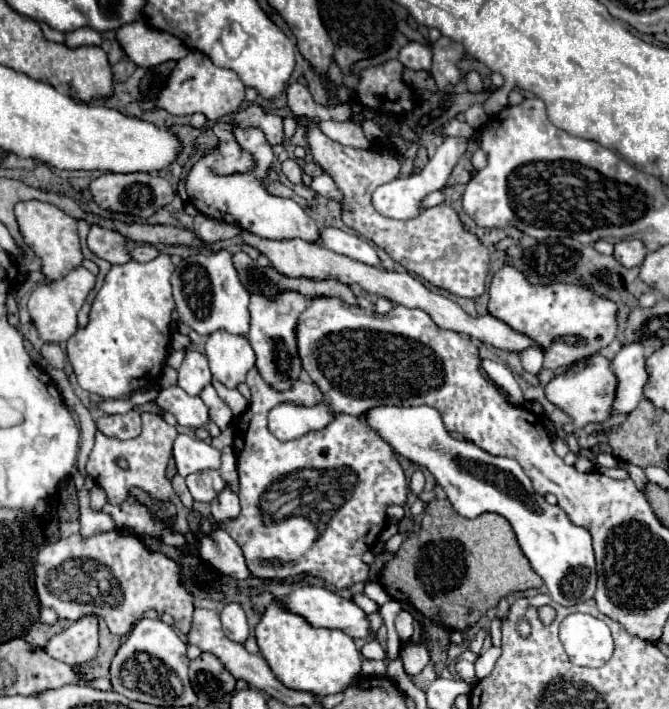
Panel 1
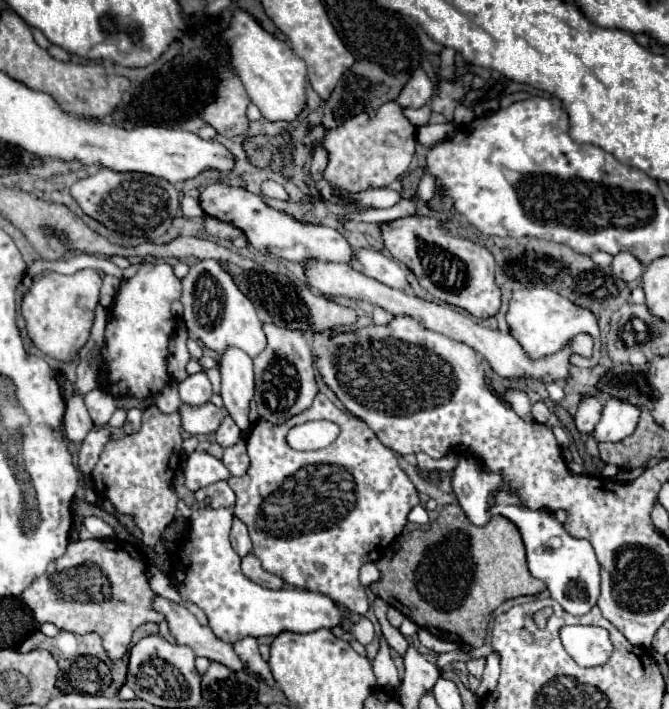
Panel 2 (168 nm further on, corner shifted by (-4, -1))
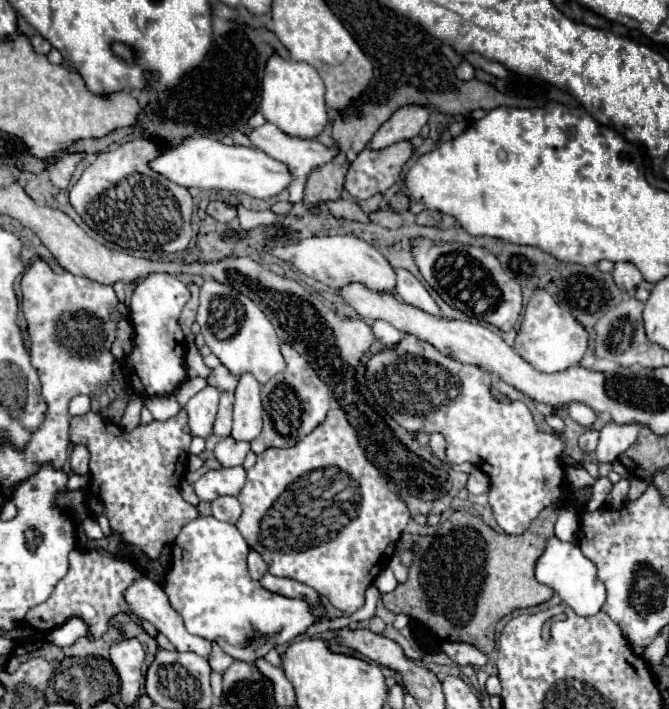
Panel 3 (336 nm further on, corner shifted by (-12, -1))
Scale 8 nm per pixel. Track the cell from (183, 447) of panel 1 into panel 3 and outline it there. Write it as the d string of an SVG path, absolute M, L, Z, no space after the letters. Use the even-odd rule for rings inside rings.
M220 467L210 469L194 483L194 491L202 501L214 501L220 495L238 495L246 481L242 467Z

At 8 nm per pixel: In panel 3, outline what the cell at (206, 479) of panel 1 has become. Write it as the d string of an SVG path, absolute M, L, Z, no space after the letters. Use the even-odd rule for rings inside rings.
M224 495L224 497L214 499L210 505L212 505L212 515L214 515L216 519L220 519L220 521L236 523L238 517L240 517L240 513L242 513L240 503L238 503L236 497L228 497L228 495Z

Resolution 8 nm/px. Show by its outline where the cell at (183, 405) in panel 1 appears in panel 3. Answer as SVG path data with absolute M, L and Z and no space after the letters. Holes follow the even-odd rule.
M222 393L220 409L218 409L218 415L214 421L214 429L212 429L214 435L220 435L220 437L230 435L230 431L232 431L232 401L234 401L232 393Z

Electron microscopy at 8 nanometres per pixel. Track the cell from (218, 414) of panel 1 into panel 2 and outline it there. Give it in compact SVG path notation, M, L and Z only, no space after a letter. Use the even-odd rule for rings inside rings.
M230 417L224 419L224 423L218 427L218 431L214 435L216 435L216 443L224 449L236 445L242 439L242 431L236 427L236 423Z

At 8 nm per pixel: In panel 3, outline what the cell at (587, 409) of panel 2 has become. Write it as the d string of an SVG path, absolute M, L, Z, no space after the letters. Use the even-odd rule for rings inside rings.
M586 429L580 435L580 447L584 451L594 451L596 449L596 443L598 443L598 431L596 429Z

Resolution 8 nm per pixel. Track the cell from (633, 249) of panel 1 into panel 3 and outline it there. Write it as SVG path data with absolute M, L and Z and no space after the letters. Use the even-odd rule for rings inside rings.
M628 261L616 263L612 275L616 277L616 285L620 285L620 289L626 289L626 291L634 291L644 281L644 277L636 269L636 265L632 265Z

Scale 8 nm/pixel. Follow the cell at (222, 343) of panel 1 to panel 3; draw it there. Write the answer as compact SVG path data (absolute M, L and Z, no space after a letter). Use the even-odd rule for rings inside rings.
M244 373L234 391L234 427L236 441L252 441L262 429L262 403L260 383L252 373Z

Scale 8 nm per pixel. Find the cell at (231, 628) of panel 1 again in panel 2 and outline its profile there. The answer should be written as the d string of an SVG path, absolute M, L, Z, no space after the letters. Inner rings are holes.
M246 637L238 643L234 643L234 651L238 653L238 657L244 663L244 667L248 669L248 673L258 675L268 687L274 687L274 677L272 677L270 665L260 657L254 637Z

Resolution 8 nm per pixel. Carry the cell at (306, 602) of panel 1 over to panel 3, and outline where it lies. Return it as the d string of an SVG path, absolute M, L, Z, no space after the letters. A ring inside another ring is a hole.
M198 517L184 525L180 535L176 537L174 545L174 563L170 573L166 575L164 591L168 593L168 599L172 607L184 617L186 629L192 635L204 637L208 641L218 641L218 645L228 653L230 657L238 661L254 661L258 657L264 657L272 647L290 643L292 639L304 635L310 625L316 623L316 615L312 613L312 605L304 599L290 599L284 595L276 595L268 589L264 589L258 581L254 581L248 575L246 559L240 555L248 555L248 543L232 523L224 523L208 517Z

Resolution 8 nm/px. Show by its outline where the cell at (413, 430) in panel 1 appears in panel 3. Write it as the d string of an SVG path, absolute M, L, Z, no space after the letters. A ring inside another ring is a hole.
M556 535L548 537L546 549L536 563L536 579L552 587L560 595L560 599L582 617L596 615L606 601L606 587L596 573L598 573L596 565L588 557L584 557L582 549L576 543L562 541Z

